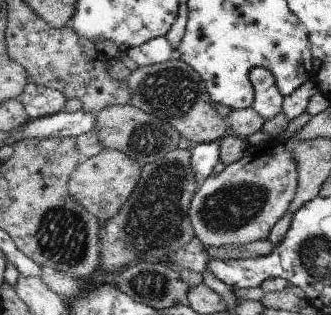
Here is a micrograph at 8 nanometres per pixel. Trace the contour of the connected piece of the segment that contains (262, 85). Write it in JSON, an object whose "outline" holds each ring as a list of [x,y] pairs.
{"outline":[[[255,66],[249,71],[248,77],[254,89],[253,103],[250,106],[255,109],[257,115],[261,115],[261,119],[275,117],[282,111],[284,97],[277,91],[273,75],[267,69]]]}

